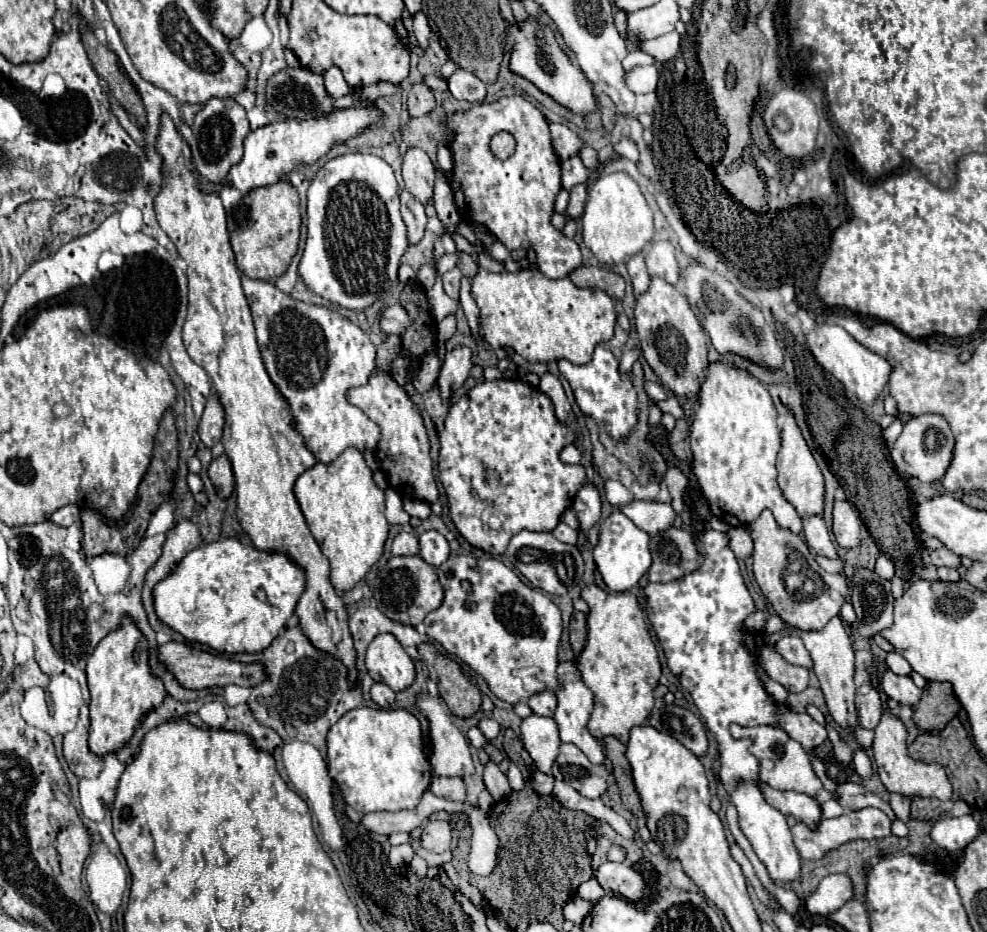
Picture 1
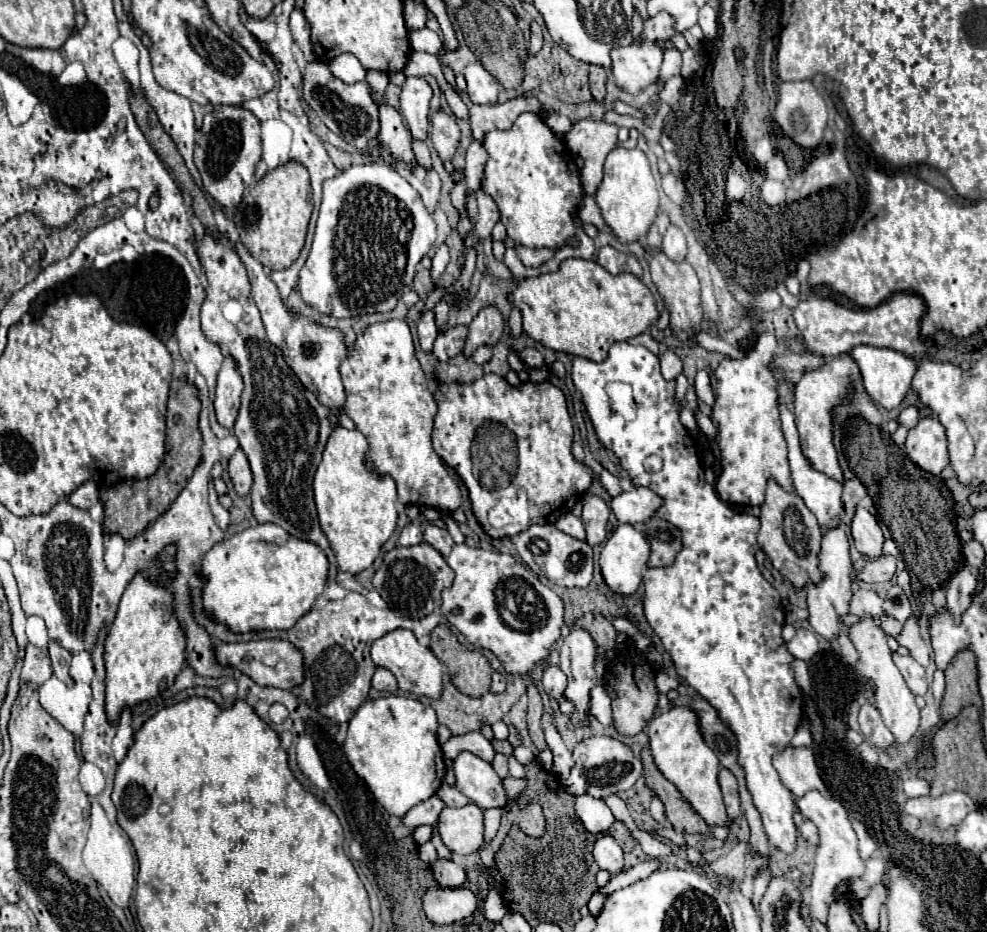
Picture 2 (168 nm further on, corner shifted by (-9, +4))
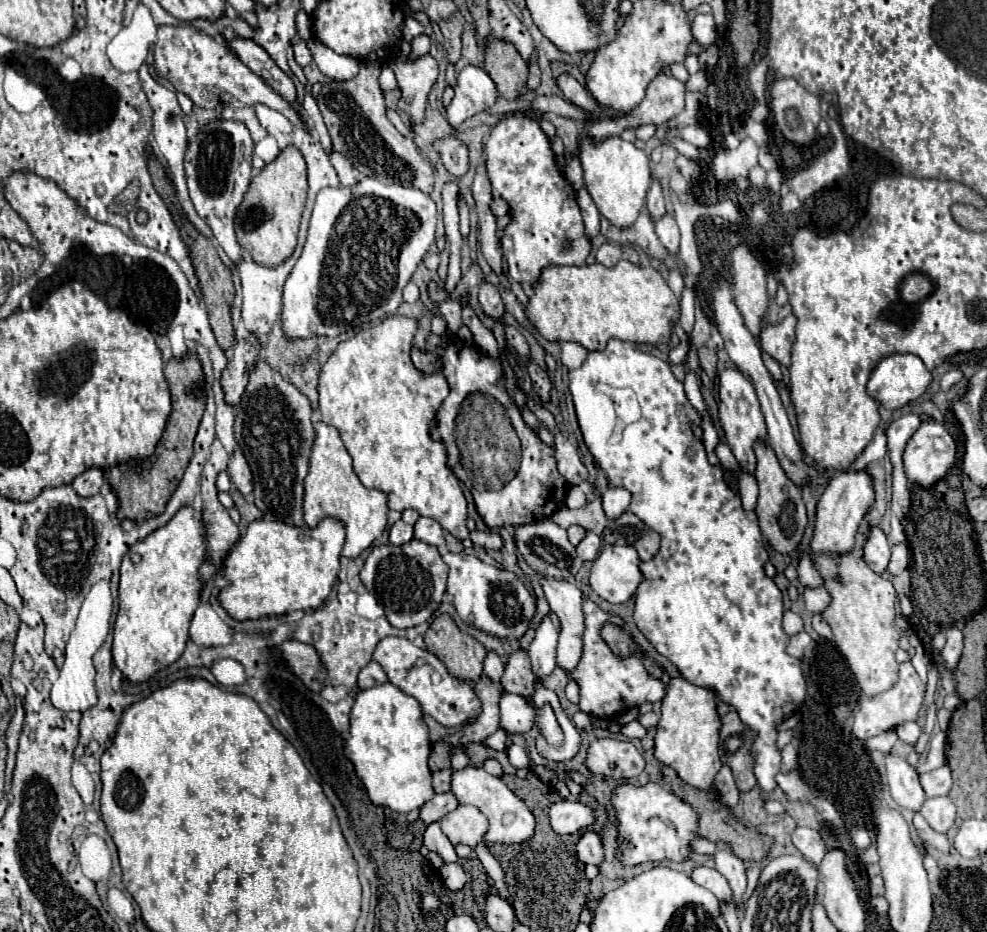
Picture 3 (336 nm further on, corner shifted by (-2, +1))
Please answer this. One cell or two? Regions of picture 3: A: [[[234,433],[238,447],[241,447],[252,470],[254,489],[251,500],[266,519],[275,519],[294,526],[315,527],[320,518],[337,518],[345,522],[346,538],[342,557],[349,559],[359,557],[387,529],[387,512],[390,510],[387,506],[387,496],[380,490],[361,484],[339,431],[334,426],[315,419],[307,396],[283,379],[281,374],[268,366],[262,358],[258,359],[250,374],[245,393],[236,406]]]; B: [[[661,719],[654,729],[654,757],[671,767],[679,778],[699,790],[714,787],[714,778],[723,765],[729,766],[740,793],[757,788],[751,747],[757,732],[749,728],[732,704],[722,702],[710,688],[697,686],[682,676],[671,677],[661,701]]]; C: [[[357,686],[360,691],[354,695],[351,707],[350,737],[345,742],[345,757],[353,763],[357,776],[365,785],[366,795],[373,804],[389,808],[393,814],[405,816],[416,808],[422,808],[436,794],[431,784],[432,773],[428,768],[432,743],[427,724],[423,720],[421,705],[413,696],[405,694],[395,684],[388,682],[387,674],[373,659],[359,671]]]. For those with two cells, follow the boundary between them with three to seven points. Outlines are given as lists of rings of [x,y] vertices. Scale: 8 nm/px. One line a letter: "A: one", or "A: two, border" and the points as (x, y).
A: two, border (315, 419), (312, 423), (314, 437), (308, 455), (307, 471), (302, 479), (304, 524)
B: two, border (719, 700), (717, 702), (717, 712), (721, 724), (718, 754), (724, 764)
C: two, border (387, 681), (373, 685), (360, 690)

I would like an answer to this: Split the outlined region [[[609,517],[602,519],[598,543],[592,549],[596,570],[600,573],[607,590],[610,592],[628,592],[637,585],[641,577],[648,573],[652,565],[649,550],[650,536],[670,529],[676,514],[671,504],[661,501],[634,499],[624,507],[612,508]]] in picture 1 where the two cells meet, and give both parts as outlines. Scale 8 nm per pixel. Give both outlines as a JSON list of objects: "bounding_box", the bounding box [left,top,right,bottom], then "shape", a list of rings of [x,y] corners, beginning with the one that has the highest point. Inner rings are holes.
[{"bounding_box":[619,499,676,536],"shape":[[[634,499],[633,502],[627,503],[619,509],[623,515],[635,523],[635,526],[650,536],[664,529],[670,529],[673,526],[674,517],[676,517],[671,504],[658,500]]]},{"bounding_box":[592,508,652,592],"shape":[[[612,508],[609,517],[602,519],[598,543],[592,549],[596,570],[600,573],[607,590],[610,592],[628,592],[637,585],[641,577],[648,573],[652,565],[649,550],[650,535],[641,531],[633,521],[621,513],[620,509]]]}]

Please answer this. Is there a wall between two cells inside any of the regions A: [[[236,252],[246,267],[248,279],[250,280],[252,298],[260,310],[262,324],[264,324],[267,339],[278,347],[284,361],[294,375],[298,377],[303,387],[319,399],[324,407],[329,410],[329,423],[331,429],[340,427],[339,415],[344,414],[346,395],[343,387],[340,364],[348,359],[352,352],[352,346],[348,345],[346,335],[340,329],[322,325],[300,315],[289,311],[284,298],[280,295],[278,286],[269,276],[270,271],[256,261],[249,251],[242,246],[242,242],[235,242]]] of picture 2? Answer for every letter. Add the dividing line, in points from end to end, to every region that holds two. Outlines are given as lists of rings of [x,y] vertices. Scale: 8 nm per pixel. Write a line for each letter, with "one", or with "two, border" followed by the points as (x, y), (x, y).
A: one

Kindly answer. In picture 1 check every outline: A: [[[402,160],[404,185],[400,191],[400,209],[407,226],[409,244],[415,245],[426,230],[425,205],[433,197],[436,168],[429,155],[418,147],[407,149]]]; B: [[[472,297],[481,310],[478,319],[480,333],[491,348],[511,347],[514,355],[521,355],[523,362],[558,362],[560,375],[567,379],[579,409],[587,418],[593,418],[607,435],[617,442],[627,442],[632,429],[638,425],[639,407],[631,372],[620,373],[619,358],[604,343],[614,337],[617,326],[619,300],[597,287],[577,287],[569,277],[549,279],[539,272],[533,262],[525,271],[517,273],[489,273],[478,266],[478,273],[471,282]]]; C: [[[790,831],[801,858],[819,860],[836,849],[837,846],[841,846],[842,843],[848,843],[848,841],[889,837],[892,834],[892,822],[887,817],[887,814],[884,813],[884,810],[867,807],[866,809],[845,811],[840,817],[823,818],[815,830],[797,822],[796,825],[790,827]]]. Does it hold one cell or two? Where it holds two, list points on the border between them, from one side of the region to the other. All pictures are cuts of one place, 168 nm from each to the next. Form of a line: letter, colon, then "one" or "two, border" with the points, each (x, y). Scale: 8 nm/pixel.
A: two, border (403, 187), (414, 196), (424, 206)
B: two, border (603, 344), (594, 347), (590, 359), (584, 364), (575, 364), (566, 358), (557, 361)
C: one

